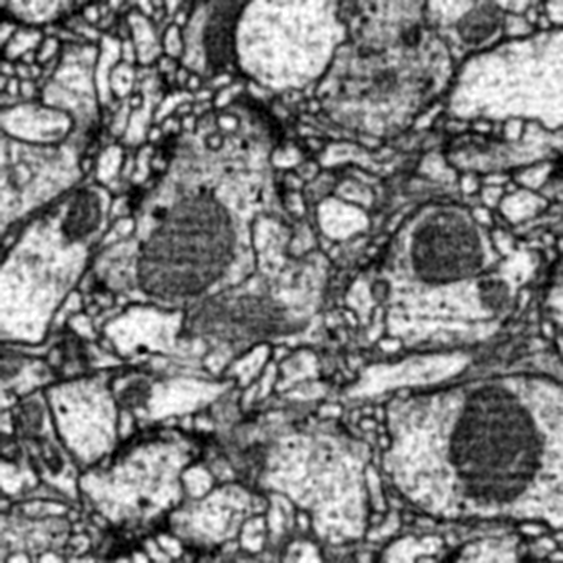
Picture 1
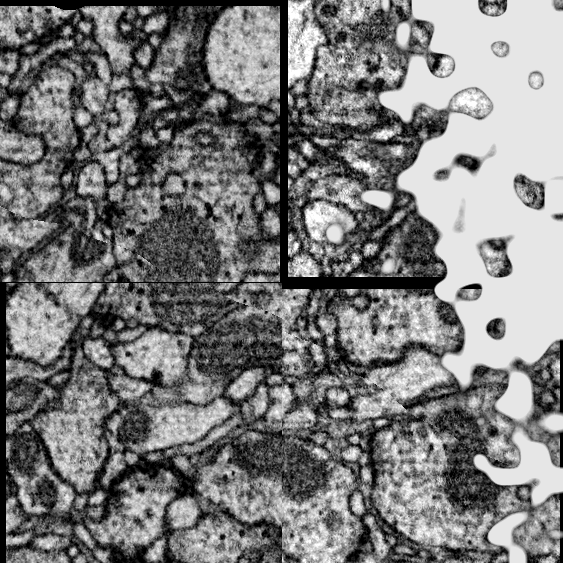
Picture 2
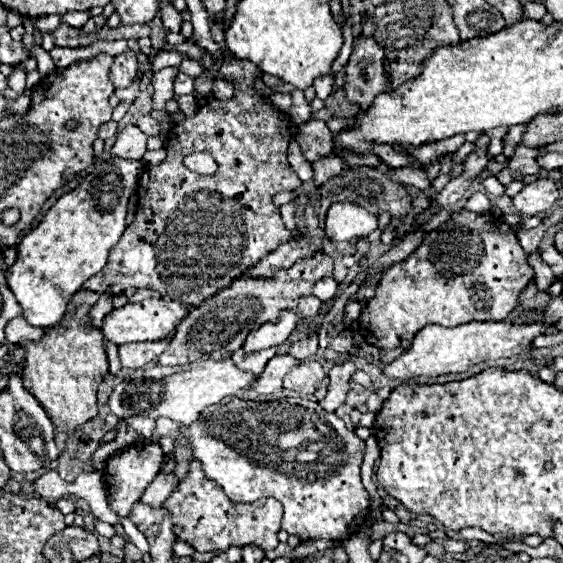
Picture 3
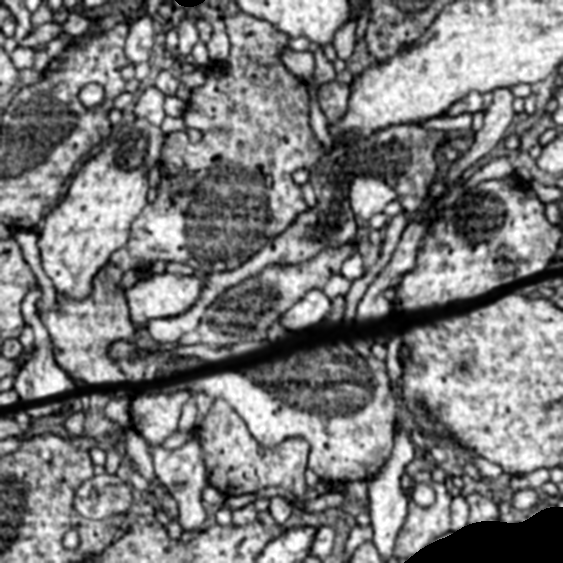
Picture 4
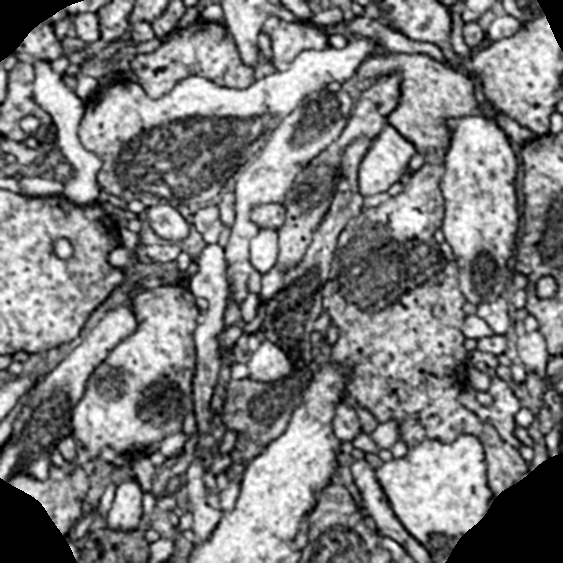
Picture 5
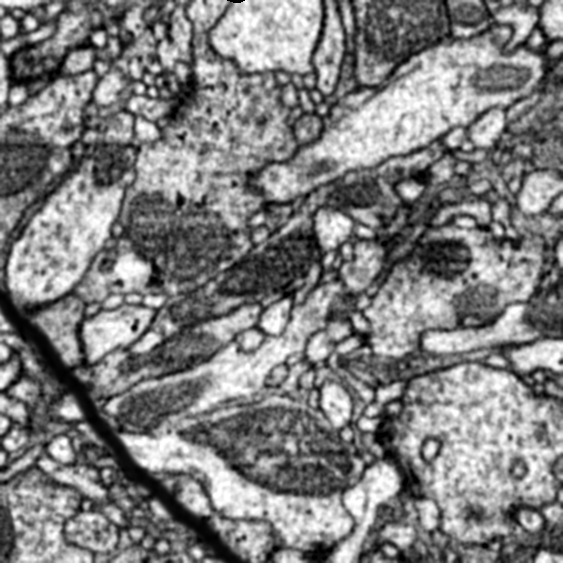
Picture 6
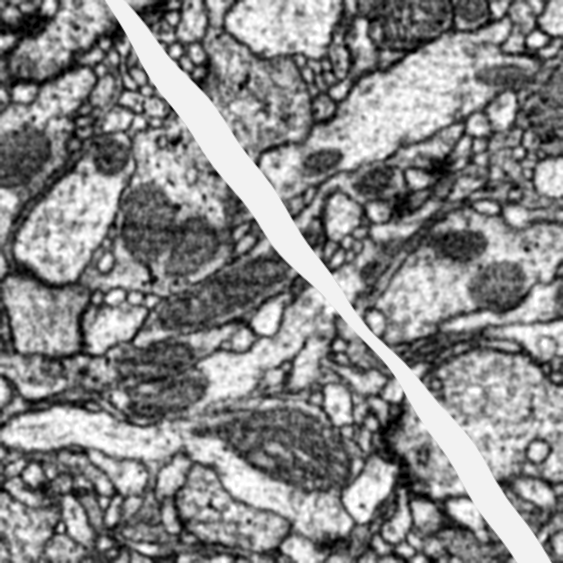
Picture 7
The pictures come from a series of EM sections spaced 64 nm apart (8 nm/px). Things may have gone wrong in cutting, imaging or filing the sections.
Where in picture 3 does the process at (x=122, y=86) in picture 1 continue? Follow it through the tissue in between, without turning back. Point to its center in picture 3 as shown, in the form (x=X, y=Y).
(x=124, y=73)

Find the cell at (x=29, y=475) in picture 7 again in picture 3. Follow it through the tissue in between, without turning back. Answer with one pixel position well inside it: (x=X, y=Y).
(x=50, y=486)

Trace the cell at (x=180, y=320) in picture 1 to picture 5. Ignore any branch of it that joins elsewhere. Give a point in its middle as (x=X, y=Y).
(x=381, y=167)

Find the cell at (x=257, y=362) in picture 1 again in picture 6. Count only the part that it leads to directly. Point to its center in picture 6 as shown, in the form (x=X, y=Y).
(x=274, y=319)

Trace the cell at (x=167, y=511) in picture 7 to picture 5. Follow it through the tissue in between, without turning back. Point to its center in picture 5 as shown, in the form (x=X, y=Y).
(x=212, y=13)

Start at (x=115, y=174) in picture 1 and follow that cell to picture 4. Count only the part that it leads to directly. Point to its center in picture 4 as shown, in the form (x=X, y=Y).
(x=151, y=104)

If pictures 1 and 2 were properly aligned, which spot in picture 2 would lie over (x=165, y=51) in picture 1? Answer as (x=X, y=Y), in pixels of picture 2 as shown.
(x=140, y=69)

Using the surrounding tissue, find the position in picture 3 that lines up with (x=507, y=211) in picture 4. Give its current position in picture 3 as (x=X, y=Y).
(x=482, y=250)

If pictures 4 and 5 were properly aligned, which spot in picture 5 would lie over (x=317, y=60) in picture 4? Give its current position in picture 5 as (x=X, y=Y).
(x=376, y=441)

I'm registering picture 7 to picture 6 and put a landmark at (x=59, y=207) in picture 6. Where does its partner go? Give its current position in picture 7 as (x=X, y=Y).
(x=60, y=203)

